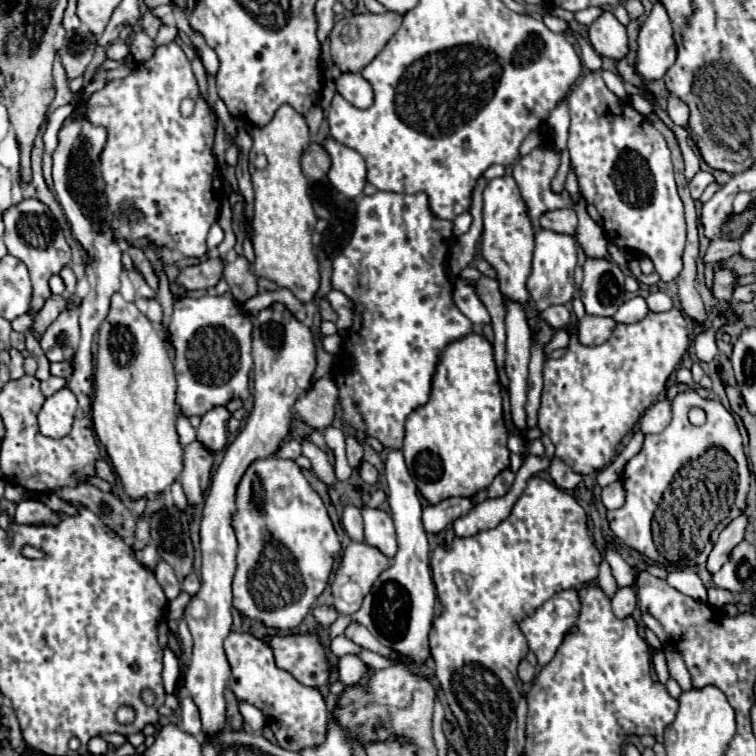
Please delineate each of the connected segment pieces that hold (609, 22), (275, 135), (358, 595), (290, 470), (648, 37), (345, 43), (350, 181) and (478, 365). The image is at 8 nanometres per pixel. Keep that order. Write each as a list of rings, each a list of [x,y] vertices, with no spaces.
[[[602,11],[602,15],[588,27],[588,37],[594,51],[602,57],[618,61],[628,53],[626,27],[614,17],[612,11]]]
[[[282,105],[274,119],[266,127],[252,127],[252,139],[254,139],[254,153],[262,153],[268,159],[268,167],[262,171],[252,171],[252,185],[254,185],[254,251],[256,259],[252,263],[252,273],[256,277],[264,277],[274,281],[278,287],[290,289],[296,299],[300,299],[304,305],[310,303],[318,291],[318,263],[312,253],[312,231],[318,221],[312,201],[309,196],[309,183],[302,175],[300,169],[300,157],[310,145],[310,133],[308,125],[302,115],[298,115],[290,105]]]
[[[350,543],[344,549],[342,565],[332,583],[334,609],[340,615],[352,615],[360,609],[362,597],[368,595],[372,583],[392,565],[380,549],[368,543]]]
[[[274,457],[258,459],[248,467],[236,491],[236,505],[238,513],[234,529],[238,539],[238,569],[232,583],[232,605],[240,615],[260,621],[270,629],[294,629],[304,621],[304,617],[314,609],[316,599],[324,593],[332,575],[334,557],[342,549],[328,511],[320,495],[306,481],[300,467],[294,461]]]
[[[658,1],[638,33],[636,73],[644,81],[656,81],[664,77],[674,61],[676,45],[672,39],[672,25],[664,5]]]
[[[392,11],[384,15],[366,13],[366,15],[352,15],[352,17],[340,19],[330,31],[330,41],[332,41],[330,51],[332,51],[334,63],[340,67],[342,73],[360,73],[384,49],[388,39],[398,31],[400,23],[402,23],[402,15]]]
[[[334,139],[324,141],[324,149],[332,159],[332,167],[328,171],[328,179],[336,191],[340,191],[348,199],[356,199],[366,185],[366,165],[364,159]]]
[[[472,331],[446,345],[432,377],[430,399],[426,405],[414,409],[408,415],[406,437],[402,445],[408,471],[428,503],[440,503],[450,497],[474,497],[478,491],[488,489],[492,479],[504,471],[504,467],[510,467],[510,451],[506,447],[510,433],[502,419],[500,389],[494,347],[482,333]]]

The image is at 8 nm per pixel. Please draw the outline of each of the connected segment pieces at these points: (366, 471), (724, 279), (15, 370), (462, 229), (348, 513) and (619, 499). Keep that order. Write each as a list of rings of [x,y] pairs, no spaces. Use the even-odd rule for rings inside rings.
[[[364,461],[364,463],[360,465],[360,469],[358,469],[358,471],[360,471],[360,477],[362,477],[366,483],[370,483],[370,485],[372,485],[372,483],[376,483],[376,481],[378,481],[378,471],[376,471],[370,463],[366,463],[366,461]]]
[[[716,271],[716,275],[714,275],[714,295],[718,297],[718,299],[722,299],[722,301],[726,301],[726,303],[734,303],[734,299],[732,299],[732,283],[734,283],[734,275],[730,273],[730,271]]]
[[[10,349],[12,355],[12,363],[10,363],[10,379],[20,379],[24,377],[24,369],[22,369],[22,355],[16,349]]]
[[[462,213],[462,215],[458,215],[452,223],[454,223],[454,235],[462,235],[462,233],[466,233],[466,231],[470,229],[472,215],[470,215],[470,213]]]
[[[346,505],[342,513],[342,527],[350,535],[352,541],[362,541],[364,539],[364,523],[362,523],[362,513],[354,505]]]
[[[614,481],[602,489],[602,503],[606,509],[618,509],[624,505],[624,487],[620,481]]]

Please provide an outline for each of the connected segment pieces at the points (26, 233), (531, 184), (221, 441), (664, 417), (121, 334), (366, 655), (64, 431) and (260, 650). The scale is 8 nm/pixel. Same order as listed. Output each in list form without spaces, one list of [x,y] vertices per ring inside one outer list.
[[[24,199],[20,205],[10,207],[4,213],[4,243],[8,247],[10,255],[16,255],[30,271],[30,281],[34,287],[34,299],[32,299],[32,317],[38,315],[38,311],[44,307],[44,301],[51,295],[49,279],[54,273],[60,273],[62,267],[66,267],[72,261],[70,245],[64,239],[64,233],[60,225],[56,223],[50,209],[36,201],[36,199]]]
[[[548,139],[538,149],[534,149],[532,153],[528,153],[524,157],[520,157],[518,163],[514,163],[512,175],[514,175],[514,179],[516,179],[518,187],[520,187],[520,193],[522,193],[524,201],[526,201],[526,205],[528,205],[528,213],[530,213],[534,229],[540,227],[538,225],[538,217],[542,213],[552,211],[552,209],[562,209],[562,207],[574,207],[574,203],[572,203],[572,199],[570,199],[566,189],[560,191],[560,193],[552,191],[552,179],[556,177],[558,167],[560,167],[560,153],[556,151],[556,147]]]
[[[214,407],[208,411],[208,415],[202,417],[202,423],[198,427],[198,441],[212,453],[224,449],[228,441],[228,419],[230,411],[226,407]]]
[[[661,400],[651,405],[640,419],[640,431],[644,435],[648,433],[660,433],[668,427],[672,419],[671,404]]]
[[[116,293],[112,297],[112,305],[110,305],[110,313],[108,317],[104,319],[104,323],[100,325],[100,333],[98,333],[98,357],[96,357],[96,373],[94,373],[94,403],[92,403],[92,419],[94,419],[94,429],[96,429],[96,435],[100,439],[100,443],[106,447],[106,453],[114,465],[114,471],[116,475],[120,477],[122,481],[122,487],[124,487],[124,493],[130,497],[130,499],[142,499],[150,493],[158,495],[158,493],[164,493],[176,479],[178,475],[182,473],[184,469],[184,463],[182,463],[182,445],[178,441],[178,433],[176,433],[176,377],[174,377],[174,365],[164,349],[164,341],[162,337],[158,335],[158,331],[154,329],[154,325],[148,321],[148,317],[144,313],[140,313],[140,309],[134,305],[134,303],[128,303],[122,299],[120,293]]]
[[[364,649],[358,654],[358,656],[373,670],[383,669],[390,665],[394,665],[394,663],[398,663],[398,661],[401,661],[401,657],[396,661],[390,661],[390,659],[387,657],[380,656]]]
[[[68,387],[56,391],[54,395],[46,397],[42,411],[38,413],[40,433],[52,439],[62,439],[64,435],[68,435],[72,427],[74,413],[76,413],[74,393]]]
[[[230,633],[224,641],[224,651],[232,667],[228,687],[242,701],[256,705],[268,719],[278,745],[300,753],[304,747],[318,747],[328,733],[328,709],[322,693],[316,687],[306,687],[288,671],[276,667],[274,651],[262,639],[248,633]]]

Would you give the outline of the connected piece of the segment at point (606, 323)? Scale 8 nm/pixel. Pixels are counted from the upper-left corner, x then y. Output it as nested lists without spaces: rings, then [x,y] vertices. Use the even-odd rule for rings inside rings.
[[[584,315],[584,319],[578,321],[580,341],[584,345],[598,345],[604,339],[608,339],[610,331],[616,327],[616,321],[612,317],[598,317],[598,315]]]

